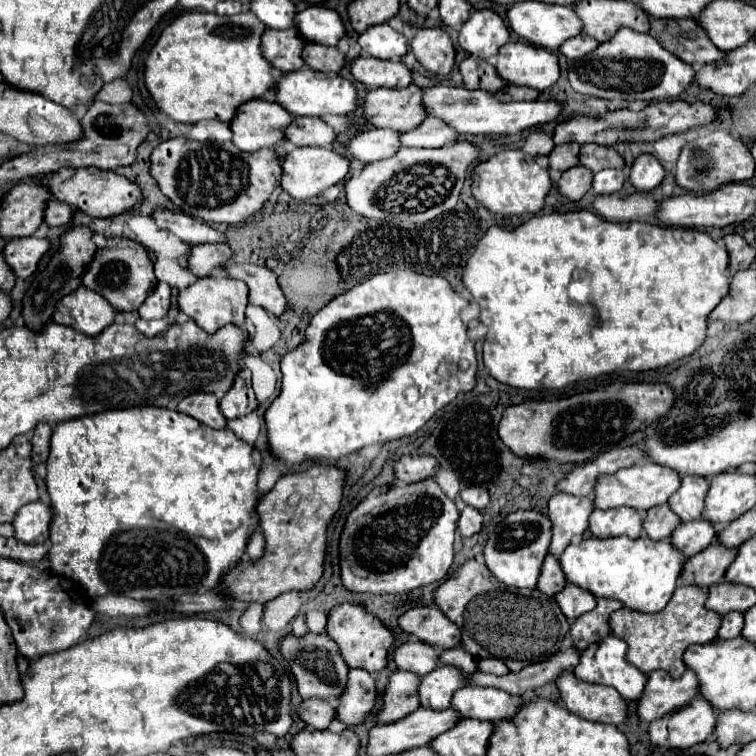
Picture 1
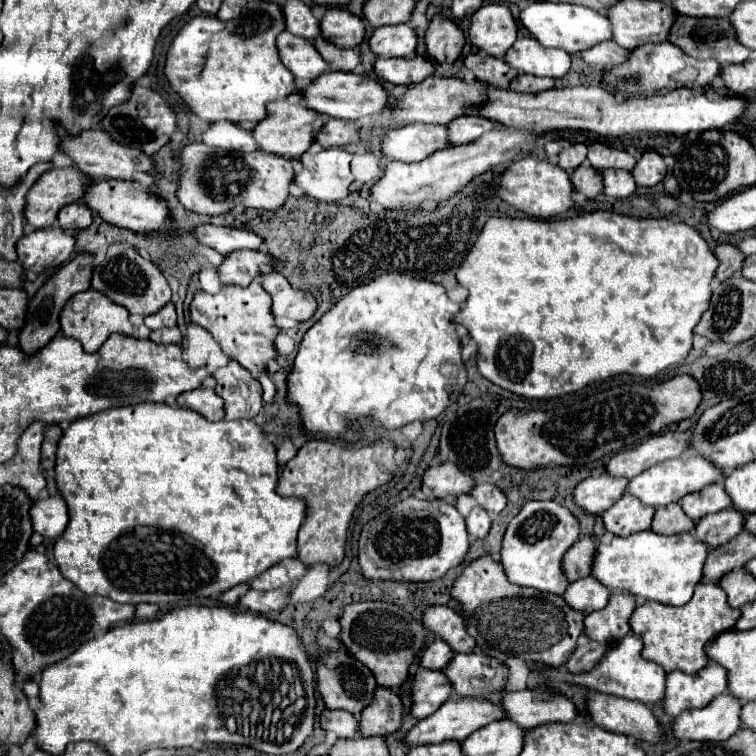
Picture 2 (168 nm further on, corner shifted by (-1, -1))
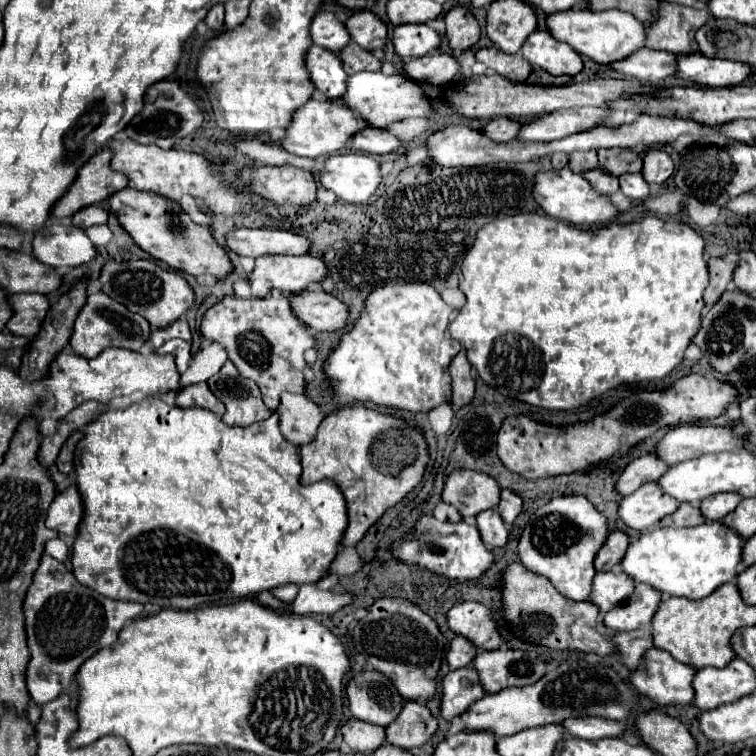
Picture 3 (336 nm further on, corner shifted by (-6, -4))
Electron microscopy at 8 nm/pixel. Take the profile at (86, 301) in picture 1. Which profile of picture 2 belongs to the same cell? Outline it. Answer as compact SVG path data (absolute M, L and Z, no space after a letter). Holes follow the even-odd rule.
M87 289L79 295L75 295L67 307L61 313L61 331L65 337L73 337L77 341L81 341L83 349L87 353L95 353L109 335L113 333L121 333L121 335L133 335L133 325L129 321L129 311L117 303L113 303L109 297L105 297L103 293L95 291L95 289Z

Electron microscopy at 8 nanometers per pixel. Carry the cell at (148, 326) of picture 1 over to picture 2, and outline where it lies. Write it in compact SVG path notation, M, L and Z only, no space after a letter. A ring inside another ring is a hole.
M167 329L167 331L153 331L149 339L155 343L181 343L183 335L179 329Z

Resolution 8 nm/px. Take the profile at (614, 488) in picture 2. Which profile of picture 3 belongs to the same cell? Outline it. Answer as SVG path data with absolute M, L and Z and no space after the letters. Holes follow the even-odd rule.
M646 454L642 458L636 458L620 472L620 476L614 484L614 490L620 498L624 498L624 496L632 494L634 490L638 490L642 484L658 480L666 472L666 468L668 466L660 458L656 458L654 454Z

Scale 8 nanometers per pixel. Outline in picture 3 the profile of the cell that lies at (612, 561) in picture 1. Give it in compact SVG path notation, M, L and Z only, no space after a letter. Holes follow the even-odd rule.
M712 522L694 528L656 528L642 534L628 546L618 566L636 584L648 584L666 596L700 600L712 594L718 586L736 578L740 554L742 540L738 534L720 522Z

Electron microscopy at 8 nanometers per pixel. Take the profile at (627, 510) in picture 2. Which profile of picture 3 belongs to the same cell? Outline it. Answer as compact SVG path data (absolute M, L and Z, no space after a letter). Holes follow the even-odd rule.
M648 482L640 486L634 494L620 500L618 516L622 522L636 530L636 532L648 532L654 528L664 516L672 514L672 510L678 508L678 502L664 494L656 482Z

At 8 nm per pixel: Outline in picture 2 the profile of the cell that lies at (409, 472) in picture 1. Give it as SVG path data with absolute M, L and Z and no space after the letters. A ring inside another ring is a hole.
M443 463L439 467L429 467L423 475L423 495L429 499L445 499L459 495L469 495L475 487L475 479L463 473L455 463Z

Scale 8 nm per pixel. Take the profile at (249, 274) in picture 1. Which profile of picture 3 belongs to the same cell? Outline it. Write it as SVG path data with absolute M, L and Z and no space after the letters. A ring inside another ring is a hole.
M316 290L290 296L292 314L306 326L322 332L340 330L346 324L348 308L334 296Z

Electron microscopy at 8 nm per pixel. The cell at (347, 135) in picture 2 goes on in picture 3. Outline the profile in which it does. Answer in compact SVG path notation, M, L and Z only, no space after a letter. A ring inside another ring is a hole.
M364 128L352 136L352 148L366 154L388 154L394 152L402 142L386 128Z

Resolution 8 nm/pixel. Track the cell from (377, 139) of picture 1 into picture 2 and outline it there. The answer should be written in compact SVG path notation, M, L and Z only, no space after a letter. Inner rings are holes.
M411 123L407 127L387 131L383 139L383 153L395 161L415 163L427 159L435 151L449 149L451 145L445 125Z

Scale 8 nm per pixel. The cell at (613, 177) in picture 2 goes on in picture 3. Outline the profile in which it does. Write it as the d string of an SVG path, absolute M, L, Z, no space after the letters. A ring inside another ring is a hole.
M622 174L620 176L620 190L630 200L646 200L648 198L648 184L644 182L642 174Z

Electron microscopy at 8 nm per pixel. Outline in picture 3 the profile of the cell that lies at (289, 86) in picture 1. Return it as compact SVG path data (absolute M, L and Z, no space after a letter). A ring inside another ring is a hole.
M358 72L348 76L346 80L346 92L342 96L342 102L356 114L360 114L360 118L364 118L364 122L368 122L368 126L374 128L384 128L390 122L396 120L404 120L410 116L430 116L430 104L426 100L426 94L422 92L422 88L418 84L414 84L410 78L394 74L394 76L384 76L382 72Z

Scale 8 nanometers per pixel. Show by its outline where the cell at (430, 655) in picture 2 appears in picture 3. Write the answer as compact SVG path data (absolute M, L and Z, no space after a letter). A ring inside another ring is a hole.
M456 636L450 644L446 660L450 668L462 668L462 666L468 666L474 656L476 656L476 646L464 636Z

